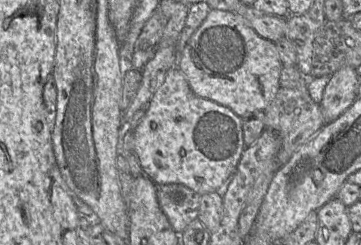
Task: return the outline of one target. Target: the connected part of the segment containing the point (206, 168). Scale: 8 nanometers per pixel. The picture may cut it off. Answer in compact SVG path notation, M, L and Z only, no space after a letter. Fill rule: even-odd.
M176 66L167 72L151 98L143 118L132 130L132 135L133 150L143 174L155 185L182 184L199 195L215 191L222 193L246 148L241 118L226 106L194 94L186 78Z

